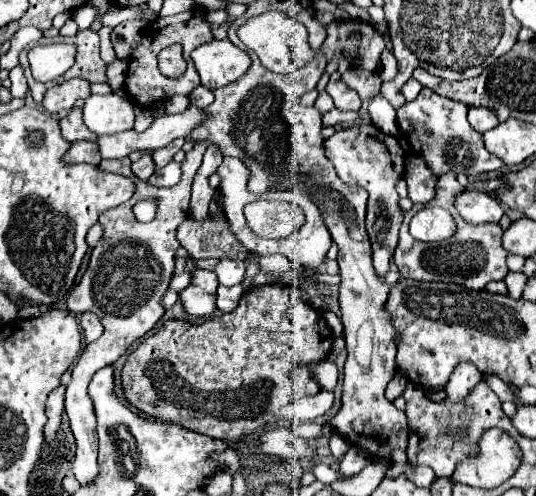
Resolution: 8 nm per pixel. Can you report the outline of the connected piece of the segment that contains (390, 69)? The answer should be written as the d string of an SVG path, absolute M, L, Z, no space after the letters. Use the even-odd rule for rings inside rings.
M384 49L380 58L380 77L382 81L392 81L398 73L397 61L392 52Z

